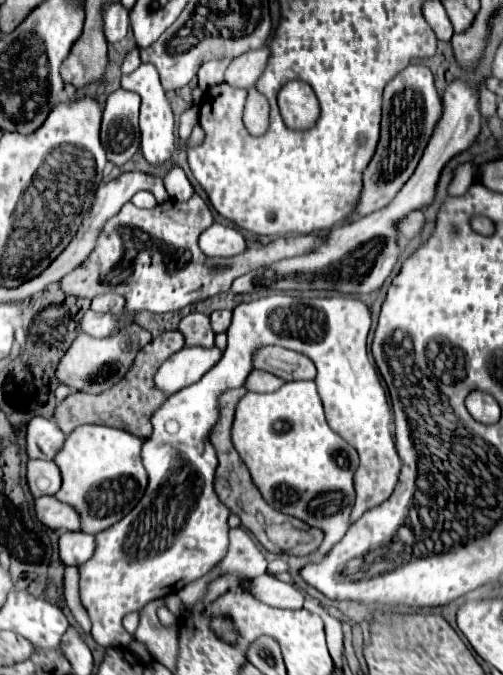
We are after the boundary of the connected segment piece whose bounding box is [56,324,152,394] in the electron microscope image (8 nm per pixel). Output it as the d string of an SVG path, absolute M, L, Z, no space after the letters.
M130 324L122 332L108 338L94 338L88 334L80 334L72 342L68 352L62 356L56 376L62 384L68 384L72 390L100 394L108 390L112 384L118 384L130 372L136 354L150 342L152 342L152 334L138 324Z

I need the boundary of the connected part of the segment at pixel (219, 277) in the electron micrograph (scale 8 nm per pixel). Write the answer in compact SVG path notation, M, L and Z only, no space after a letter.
M192 196L184 204L168 200L152 210L140 210L128 202L118 216L108 220L88 260L78 270L72 270L62 278L62 290L66 294L84 298L118 292L126 298L126 306L130 306L132 312L176 312L192 302L200 302L230 290L232 280L254 268L274 264L284 258L310 254L324 242L322 236L314 234L292 236L278 238L258 250L248 248L232 258L208 258L198 246L198 236L212 222L212 212L200 196Z

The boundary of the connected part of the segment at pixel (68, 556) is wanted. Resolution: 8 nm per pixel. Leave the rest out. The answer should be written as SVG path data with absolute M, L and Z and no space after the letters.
M64 532L60 536L60 558L66 566L80 566L94 556L96 540L84 532Z

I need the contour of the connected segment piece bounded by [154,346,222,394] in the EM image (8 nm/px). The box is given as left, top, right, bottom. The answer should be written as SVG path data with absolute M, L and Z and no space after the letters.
M218 346L182 348L162 364L162 368L154 378L156 386L166 394L174 394L198 382L220 358L222 358L222 350Z

